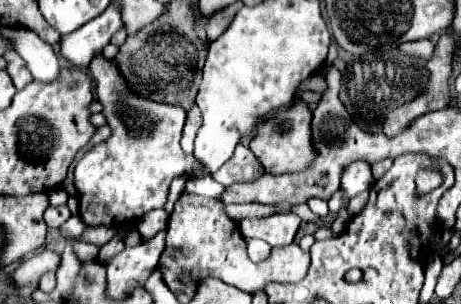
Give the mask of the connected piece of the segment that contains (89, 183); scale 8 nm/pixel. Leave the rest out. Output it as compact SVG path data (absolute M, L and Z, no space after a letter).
M101 54L91 60L89 74L93 76L97 98L103 104L103 114L113 134L109 140L89 150L75 168L75 186L79 190L79 202L81 202L79 210L87 226L105 224L115 228L125 222L133 222L133 218L141 218L143 214L155 208L163 208L171 180L183 172L195 172L199 168L199 162L193 156L183 154L179 146L181 130L185 124L185 110L181 106L167 106L167 104L159 104L159 102L151 102L151 100L135 96L127 88L117 66L113 66L113 60L105 60Z

